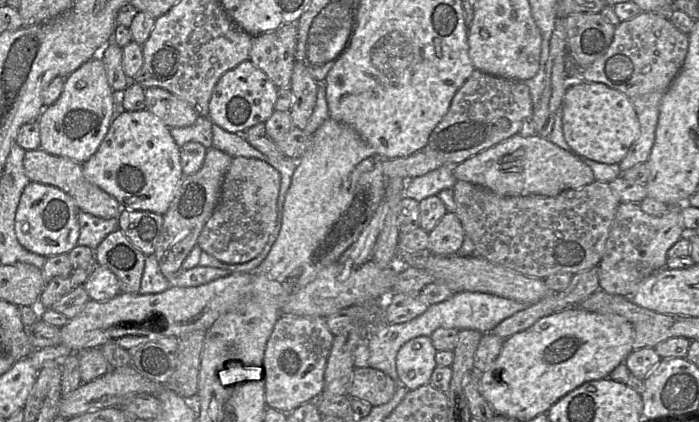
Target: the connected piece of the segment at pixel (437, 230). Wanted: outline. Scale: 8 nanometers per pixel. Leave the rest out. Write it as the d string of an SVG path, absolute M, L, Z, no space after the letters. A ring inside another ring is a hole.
M446 212L429 233L428 250L439 255L454 255L461 247L465 231L455 212Z

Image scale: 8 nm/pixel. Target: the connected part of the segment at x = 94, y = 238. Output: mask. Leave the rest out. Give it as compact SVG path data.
M78 211L79 237L77 244L95 251L102 240L111 232L117 230L118 218L103 219L83 211Z

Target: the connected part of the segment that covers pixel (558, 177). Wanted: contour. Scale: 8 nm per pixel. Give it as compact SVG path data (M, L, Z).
M539 135L509 137L453 167L457 181L482 186L498 196L556 196L595 181L592 169L575 155Z

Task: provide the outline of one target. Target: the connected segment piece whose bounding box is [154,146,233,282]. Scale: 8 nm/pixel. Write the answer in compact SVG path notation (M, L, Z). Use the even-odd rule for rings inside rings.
M214 146L208 148L202 167L198 172L184 177L176 197L163 215L163 225L154 255L161 272L170 282L179 274L182 263L197 244L203 227L213 213L232 159L232 156Z

